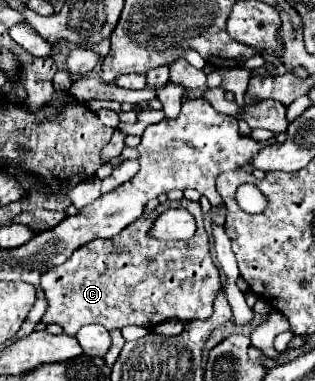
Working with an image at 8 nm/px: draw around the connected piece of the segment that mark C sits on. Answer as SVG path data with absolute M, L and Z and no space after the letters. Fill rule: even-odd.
M181 199L181 201L163 201L159 207L151 213L143 213L135 223L131 223L119 237L111 239L93 239L87 245L79 247L71 259L67 259L63 265L49 269L41 277L41 289L47 297L47 311L43 315L43 323L57 323L63 327L63 333L75 335L83 325L87 323L101 323L109 331L121 329L125 325L139 325L147 329L155 329L163 321L181 319L181 321L193 321L193 319L209 319L213 313L213 299L217 291L221 289L221 277L217 267L211 261L209 255L209 239L203 229L203 215L199 203ZM173 207L187 209L195 221L197 231L193 239L187 241L161 241L149 235L153 223L157 217Z

